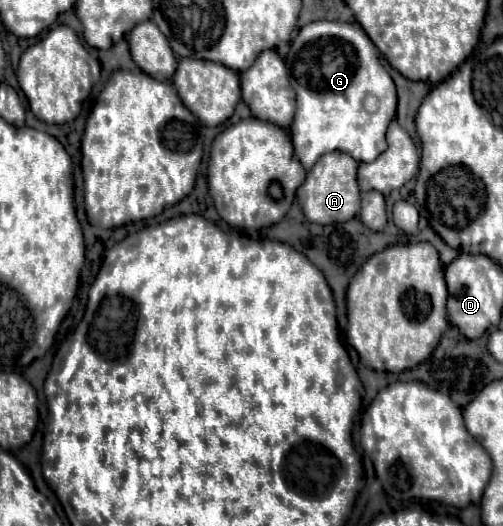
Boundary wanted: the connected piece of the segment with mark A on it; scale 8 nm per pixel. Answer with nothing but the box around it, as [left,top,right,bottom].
[297,153,361,223]

